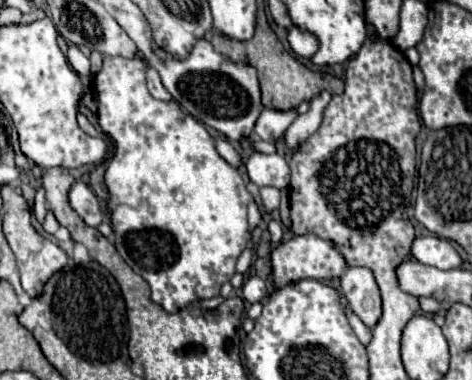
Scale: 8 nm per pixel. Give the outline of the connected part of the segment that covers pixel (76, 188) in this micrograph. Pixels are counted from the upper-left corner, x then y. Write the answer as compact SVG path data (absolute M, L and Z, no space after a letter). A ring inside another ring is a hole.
M85 182L71 186L69 204L83 218L85 224L97 228L103 222L103 212L99 208L99 202L97 202L95 194L91 192L91 188Z

